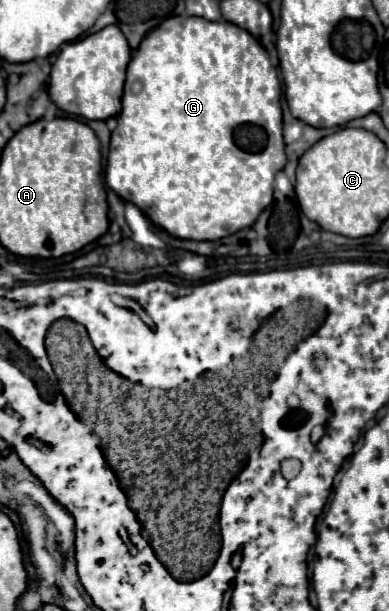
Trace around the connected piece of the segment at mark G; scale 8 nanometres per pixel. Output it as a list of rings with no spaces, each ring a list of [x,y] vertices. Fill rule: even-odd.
[[[199,16],[163,20],[135,50],[121,100],[123,110],[111,134],[105,180],[125,202],[133,202],[171,236],[219,240],[249,228],[273,202],[273,180],[285,166],[281,84],[267,50],[247,30],[225,20],[209,22]],[[183,130],[195,130],[195,142],[177,138],[185,136]]]

